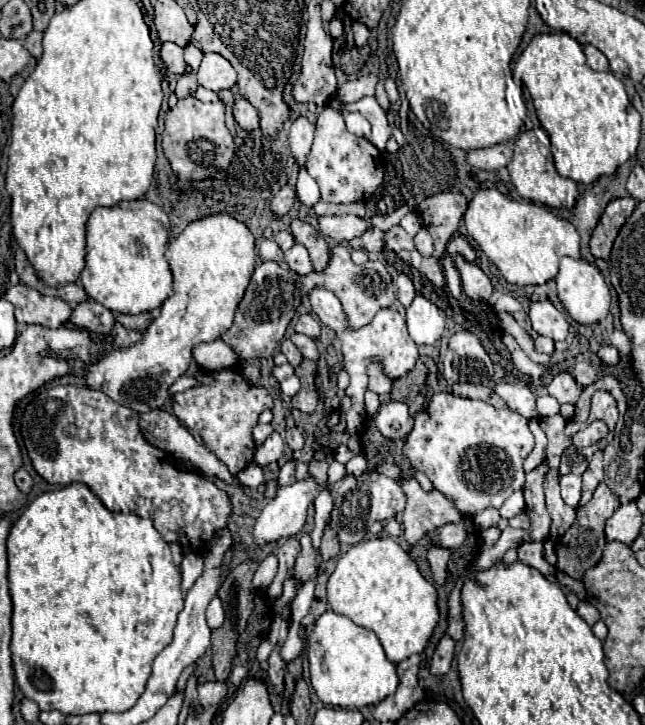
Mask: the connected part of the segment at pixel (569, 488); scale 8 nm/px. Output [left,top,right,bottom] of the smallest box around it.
[559,475,581,507]

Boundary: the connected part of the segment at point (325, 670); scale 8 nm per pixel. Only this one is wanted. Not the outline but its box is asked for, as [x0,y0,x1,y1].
[307,609,399,709]

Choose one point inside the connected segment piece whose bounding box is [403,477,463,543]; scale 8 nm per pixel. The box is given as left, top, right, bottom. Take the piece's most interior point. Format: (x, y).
(426, 510)

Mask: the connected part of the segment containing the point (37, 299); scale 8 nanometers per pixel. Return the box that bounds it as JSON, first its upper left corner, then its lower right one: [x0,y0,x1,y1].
[5,285,73,329]

